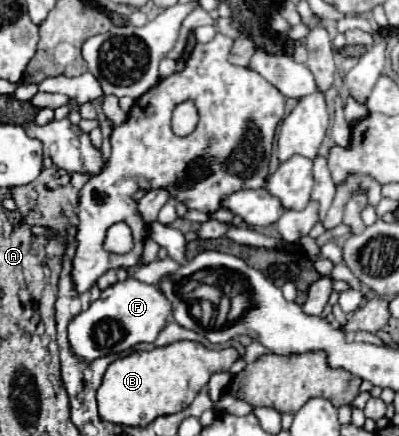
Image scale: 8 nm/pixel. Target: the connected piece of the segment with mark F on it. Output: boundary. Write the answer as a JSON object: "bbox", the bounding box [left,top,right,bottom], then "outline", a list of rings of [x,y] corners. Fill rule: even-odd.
{"bbox":[69,277,171,363],"outline":[[[129,277],[103,289],[101,297],[93,301],[87,311],[81,311],[69,321],[69,345],[75,357],[91,363],[97,357],[121,353],[137,343],[153,343],[159,331],[165,327],[169,315],[171,303],[155,285],[147,285]]]}

